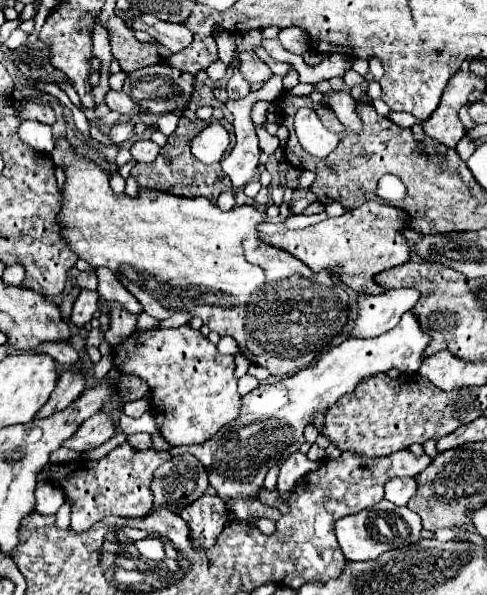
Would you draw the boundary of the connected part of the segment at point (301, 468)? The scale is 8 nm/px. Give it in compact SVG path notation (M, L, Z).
M300 451L292 453L292 455L282 463L282 467L280 467L278 485L276 485L276 489L278 489L278 493L280 493L278 503L286 503L286 501L294 495L294 487L296 487L298 479L300 479L302 475L306 475L308 471L318 469L320 464L320 462L310 461L310 459L308 459L306 455L302 455Z

